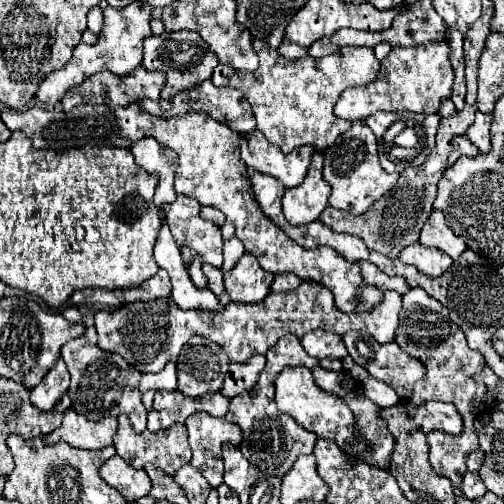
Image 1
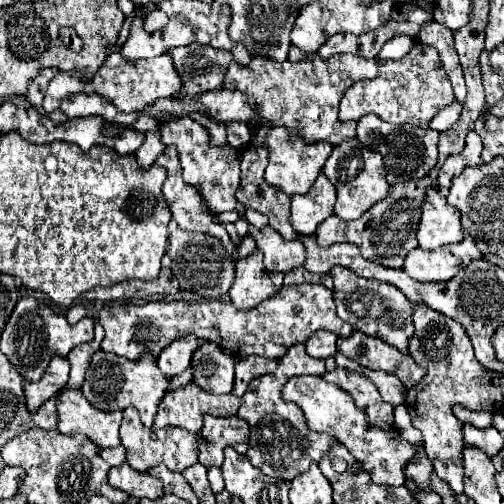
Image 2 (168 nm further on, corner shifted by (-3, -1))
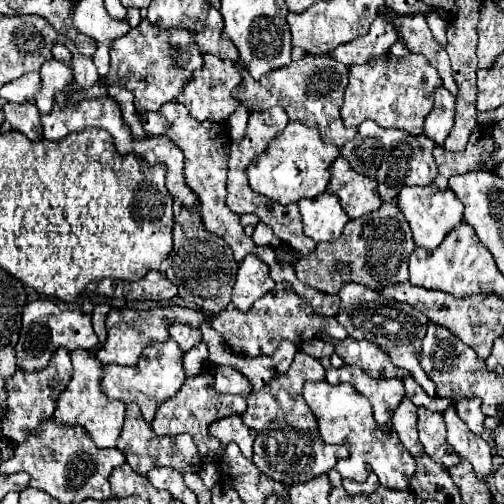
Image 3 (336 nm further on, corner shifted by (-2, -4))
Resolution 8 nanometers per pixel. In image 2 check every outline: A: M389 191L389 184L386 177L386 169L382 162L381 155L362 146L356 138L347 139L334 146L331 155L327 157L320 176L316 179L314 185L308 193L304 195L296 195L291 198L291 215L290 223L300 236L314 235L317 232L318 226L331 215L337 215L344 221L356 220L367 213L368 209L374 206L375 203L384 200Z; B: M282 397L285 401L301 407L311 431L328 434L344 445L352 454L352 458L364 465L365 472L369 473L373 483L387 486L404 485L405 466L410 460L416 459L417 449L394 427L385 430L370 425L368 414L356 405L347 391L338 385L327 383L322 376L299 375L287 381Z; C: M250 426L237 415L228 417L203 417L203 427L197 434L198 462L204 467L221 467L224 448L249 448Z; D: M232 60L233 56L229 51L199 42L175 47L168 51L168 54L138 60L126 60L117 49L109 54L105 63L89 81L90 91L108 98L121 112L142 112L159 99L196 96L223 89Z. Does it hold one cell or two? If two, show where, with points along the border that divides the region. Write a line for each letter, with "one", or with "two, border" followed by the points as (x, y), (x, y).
A: two, border (323, 172), (336, 192), (333, 206), (335, 213)
B: one
C: one
D: two, border (168, 53), (182, 82), (179, 95)

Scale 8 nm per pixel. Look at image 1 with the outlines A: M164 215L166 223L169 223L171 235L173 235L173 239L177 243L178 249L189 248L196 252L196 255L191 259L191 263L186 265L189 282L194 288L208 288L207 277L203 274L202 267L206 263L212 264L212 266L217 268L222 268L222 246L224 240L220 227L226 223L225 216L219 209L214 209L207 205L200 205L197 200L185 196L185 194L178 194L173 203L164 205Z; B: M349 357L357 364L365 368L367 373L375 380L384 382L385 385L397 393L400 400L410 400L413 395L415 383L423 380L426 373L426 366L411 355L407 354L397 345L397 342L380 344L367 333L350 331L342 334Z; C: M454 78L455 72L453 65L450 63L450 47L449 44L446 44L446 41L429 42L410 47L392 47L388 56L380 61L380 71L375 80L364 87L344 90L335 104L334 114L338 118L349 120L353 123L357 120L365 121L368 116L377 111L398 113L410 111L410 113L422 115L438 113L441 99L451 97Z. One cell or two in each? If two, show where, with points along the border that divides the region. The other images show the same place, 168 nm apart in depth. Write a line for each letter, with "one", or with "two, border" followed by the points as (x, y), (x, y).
A: two, border (200, 205), (199, 214), (205, 220), (220, 226)
B: one
C: one

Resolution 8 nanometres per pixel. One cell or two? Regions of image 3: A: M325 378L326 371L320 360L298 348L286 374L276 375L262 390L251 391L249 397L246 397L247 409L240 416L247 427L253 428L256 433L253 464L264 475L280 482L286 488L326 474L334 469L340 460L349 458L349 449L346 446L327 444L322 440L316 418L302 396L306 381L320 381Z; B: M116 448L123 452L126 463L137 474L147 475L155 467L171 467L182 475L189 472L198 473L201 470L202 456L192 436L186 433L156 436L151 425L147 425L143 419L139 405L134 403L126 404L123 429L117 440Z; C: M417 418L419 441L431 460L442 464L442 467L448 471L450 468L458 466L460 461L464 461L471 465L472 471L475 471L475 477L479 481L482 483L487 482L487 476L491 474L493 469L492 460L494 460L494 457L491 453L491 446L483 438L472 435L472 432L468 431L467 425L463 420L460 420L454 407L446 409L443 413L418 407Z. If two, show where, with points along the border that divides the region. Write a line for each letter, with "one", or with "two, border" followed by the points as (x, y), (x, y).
A: one
B: one
C: two, border (443, 413), (446, 441), (460, 460)

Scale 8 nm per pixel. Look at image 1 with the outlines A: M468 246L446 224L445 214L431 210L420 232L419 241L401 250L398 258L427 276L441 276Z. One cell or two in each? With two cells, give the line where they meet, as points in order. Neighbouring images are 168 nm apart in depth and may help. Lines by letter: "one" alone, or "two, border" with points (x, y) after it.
A: two, border (418, 241), (425, 246), (436, 247), (444, 251), (453, 260)

